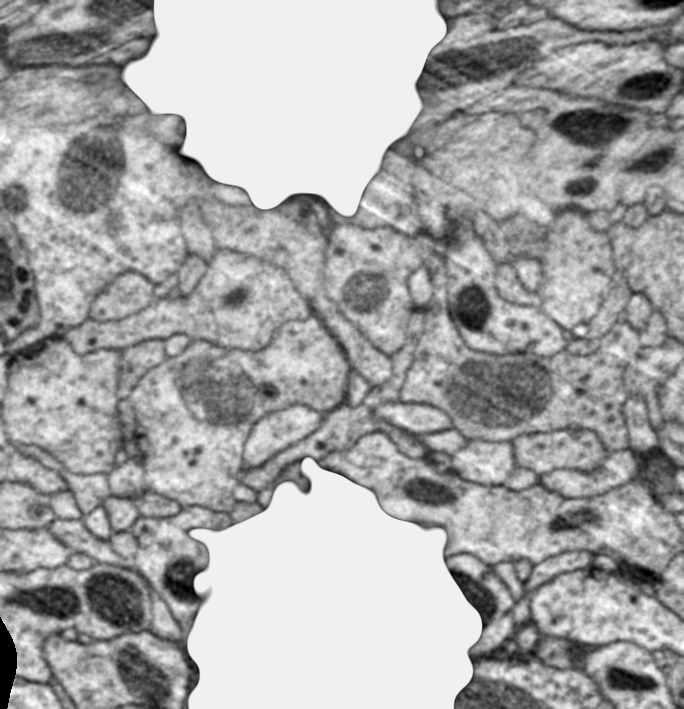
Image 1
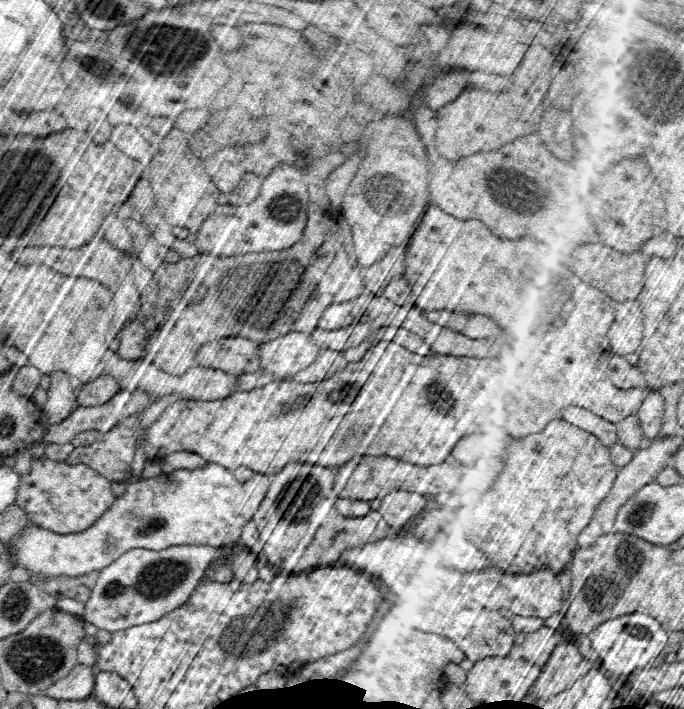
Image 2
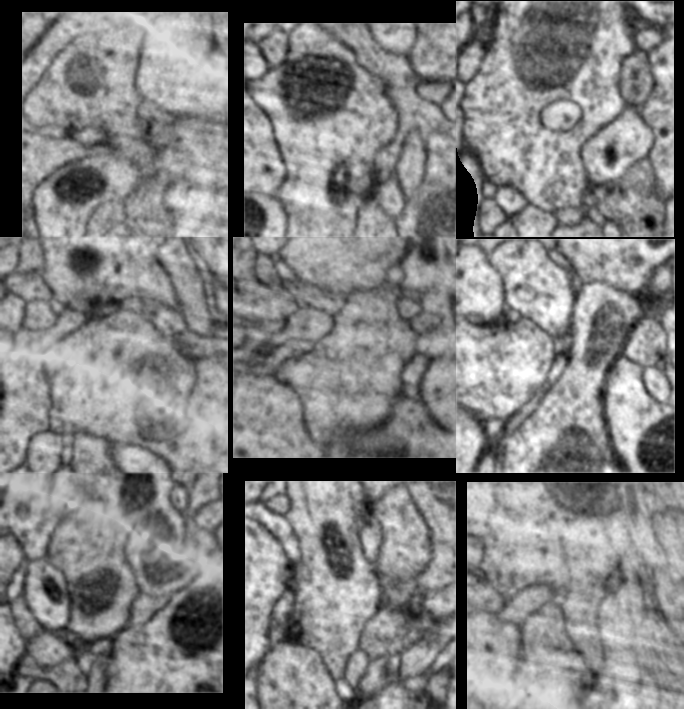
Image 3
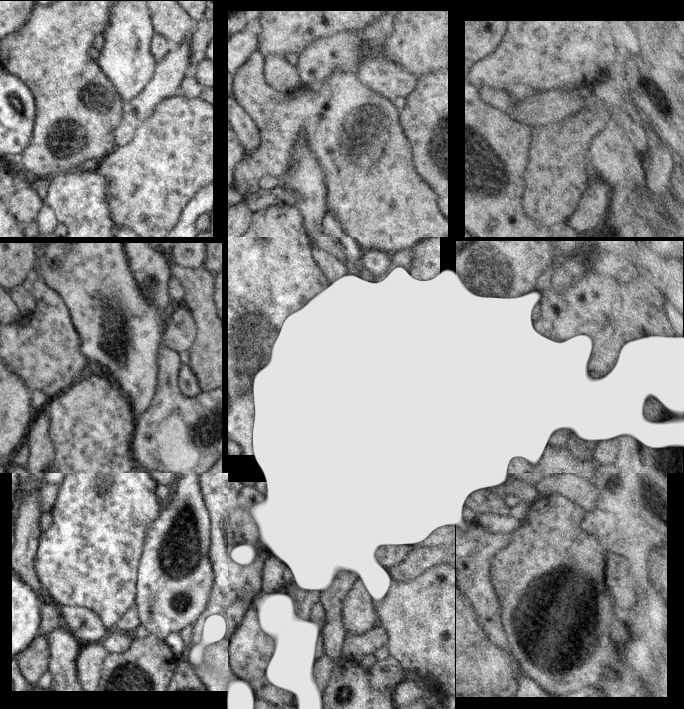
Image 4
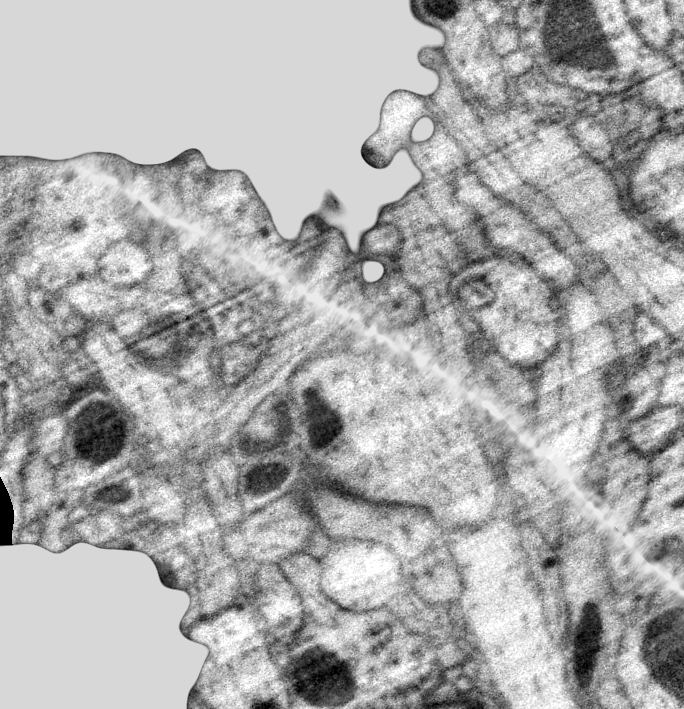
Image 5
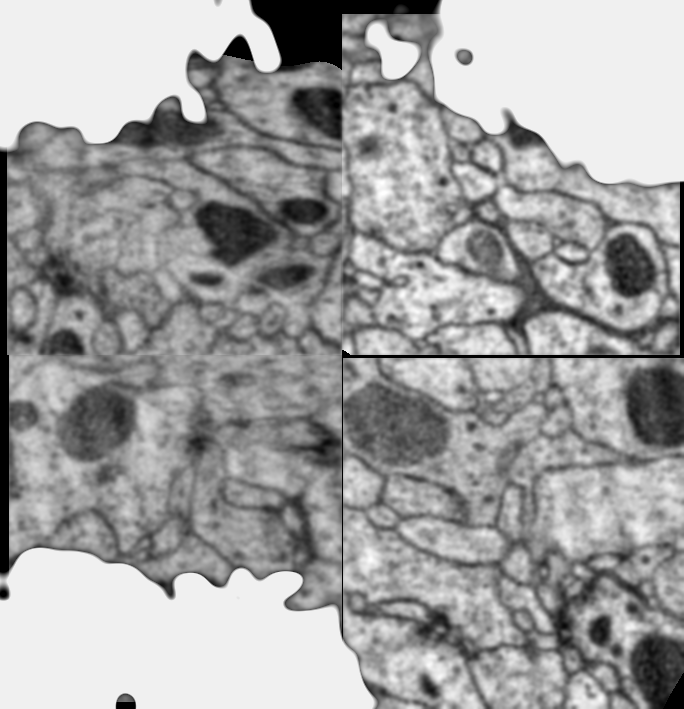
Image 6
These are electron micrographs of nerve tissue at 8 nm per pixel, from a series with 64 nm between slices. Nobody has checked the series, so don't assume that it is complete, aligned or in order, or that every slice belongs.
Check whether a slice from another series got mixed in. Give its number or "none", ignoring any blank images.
5

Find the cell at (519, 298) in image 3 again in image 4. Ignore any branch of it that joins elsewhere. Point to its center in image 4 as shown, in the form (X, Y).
(119, 328)

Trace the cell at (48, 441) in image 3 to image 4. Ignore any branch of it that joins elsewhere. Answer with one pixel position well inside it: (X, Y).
(233, 224)

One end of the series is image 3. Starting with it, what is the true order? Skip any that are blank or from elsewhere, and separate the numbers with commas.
3, 1, 6, 2, 4

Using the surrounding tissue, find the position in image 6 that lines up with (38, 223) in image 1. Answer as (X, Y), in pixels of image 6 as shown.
(32, 453)

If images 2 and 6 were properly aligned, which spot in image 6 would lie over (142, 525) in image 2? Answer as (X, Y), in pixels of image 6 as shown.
(435, 683)

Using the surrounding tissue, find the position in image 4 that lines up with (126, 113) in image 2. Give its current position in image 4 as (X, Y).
(609, 491)

